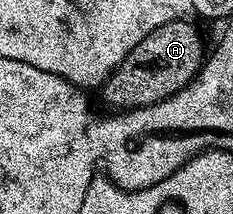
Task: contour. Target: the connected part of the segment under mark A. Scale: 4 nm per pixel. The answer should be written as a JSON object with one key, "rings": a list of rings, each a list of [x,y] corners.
{"rings":[[[187,18],[172,19],[166,25],[154,29],[111,71],[107,72],[104,83],[104,99],[109,108],[123,113],[134,107],[149,107],[192,82],[192,78],[200,72],[206,58],[206,47],[200,40],[200,31],[188,24]]]}

